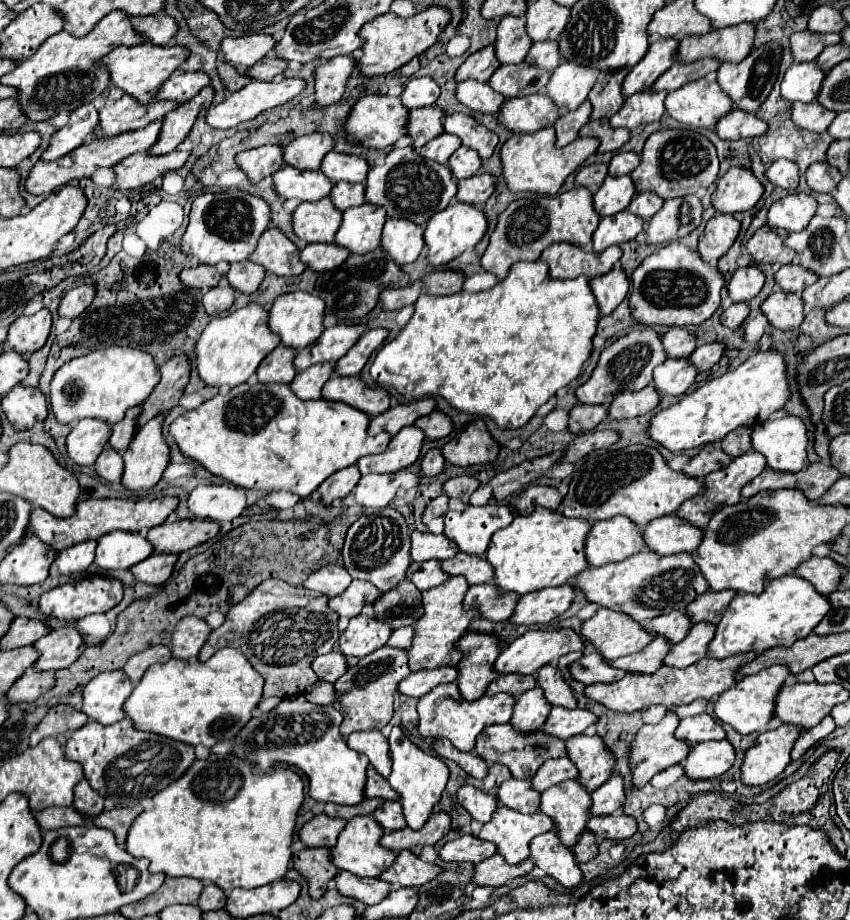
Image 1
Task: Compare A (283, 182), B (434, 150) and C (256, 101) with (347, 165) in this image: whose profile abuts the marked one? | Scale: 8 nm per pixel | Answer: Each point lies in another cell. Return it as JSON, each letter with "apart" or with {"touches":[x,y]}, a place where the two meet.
{"A":{"touches":[326,176]},"B":"apart","C":"apart"}

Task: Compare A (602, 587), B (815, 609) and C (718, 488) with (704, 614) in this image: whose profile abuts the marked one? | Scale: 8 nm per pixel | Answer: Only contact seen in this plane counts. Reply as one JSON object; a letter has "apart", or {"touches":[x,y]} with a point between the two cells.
{"A":{"touches":[696,597]},"B":{"touches":[726,608]},"C":"apart"}

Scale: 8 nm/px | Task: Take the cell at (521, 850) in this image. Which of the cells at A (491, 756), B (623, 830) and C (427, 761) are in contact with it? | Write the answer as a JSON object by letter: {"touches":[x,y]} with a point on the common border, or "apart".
{"A":"apart","B":"apart","C":"apart"}

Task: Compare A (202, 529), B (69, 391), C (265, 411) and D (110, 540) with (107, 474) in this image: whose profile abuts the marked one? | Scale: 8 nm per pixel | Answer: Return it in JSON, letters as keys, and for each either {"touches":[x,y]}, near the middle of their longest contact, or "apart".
{"A":"apart","B":"apart","C":"apart","D":"apart"}

